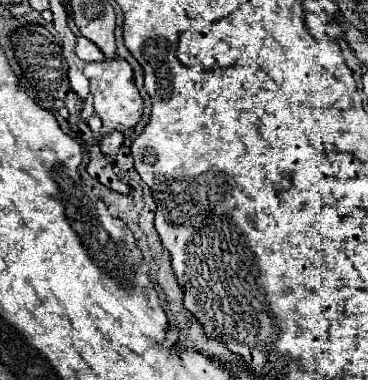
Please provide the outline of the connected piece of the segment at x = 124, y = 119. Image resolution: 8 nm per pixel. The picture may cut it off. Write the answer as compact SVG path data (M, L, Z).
M115 58L115 60L85 64L83 72L85 72L89 86L91 86L91 94L95 100L95 112L103 120L103 128L99 130L99 136L107 136L115 130L125 132L129 128L135 128L143 116L143 98L135 86L131 66L125 60Z

